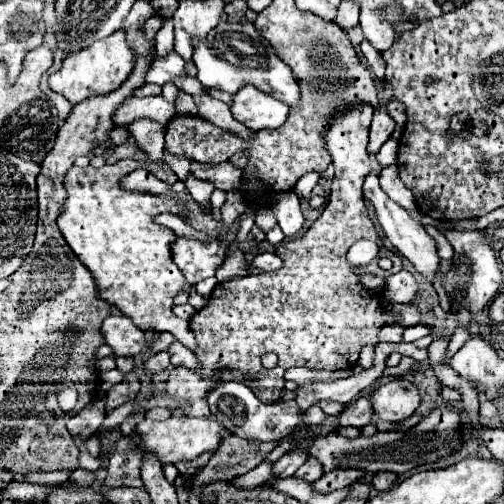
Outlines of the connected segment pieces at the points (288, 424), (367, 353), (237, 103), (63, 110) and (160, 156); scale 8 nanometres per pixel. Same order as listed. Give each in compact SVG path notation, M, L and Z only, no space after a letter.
M224 382L222 388L216 388L208 396L208 404L212 414L218 418L218 422L228 428L230 434L236 434L240 438L248 440L260 440L260 442L280 442L288 434L292 434L298 426L318 424L326 418L326 414L318 414L318 406L312 406L308 412L302 412L296 402L278 402L278 404L262 404L254 392L246 384L238 382Z
M366 345L360 352L358 364L360 364L364 369L371 368L374 363L374 356L374 346Z
M246 84L242 86L232 100L232 116L250 130L278 128L288 118L288 106L266 92Z
M46 78L42 80L42 90L46 92L46 96L54 102L54 106L56 106L56 110L58 110L58 116L60 116L60 120L66 120L68 118L68 114L72 112L72 104L64 98L64 96L58 96L56 92L50 92L50 88L48 88L48 82L46 82Z
M140 118L132 122L128 130L136 140L136 146L142 152L146 152L148 160L164 162L164 126L162 124L148 118Z

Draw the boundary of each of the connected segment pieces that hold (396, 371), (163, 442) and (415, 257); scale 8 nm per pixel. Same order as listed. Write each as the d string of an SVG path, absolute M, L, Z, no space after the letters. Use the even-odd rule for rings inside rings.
M404 356L404 358L400 360L398 366L394 366L394 368L384 368L384 376L400 378L400 376L404 376L404 374L412 374L412 372L416 372L416 370L418 370L418 362L416 362L414 358Z
M168 418L164 422L142 420L134 428L142 440L142 452L154 454L162 464L176 464L198 458L206 450L216 450L224 438L224 428L214 418Z
M368 174L368 184L364 184L364 198L374 206L376 216L378 216L378 222L380 222L380 226L384 228L384 234L388 236L388 240L392 242L392 246L394 246L404 258L408 258L408 260L414 264L414 268L416 268L430 284L434 284L436 272L438 272L438 266L440 266L440 256L438 256L438 244L436 244L436 240L424 230L422 224L414 222L414 220L410 218L410 214L408 214L402 206L398 206L394 200L390 200L390 198L384 194L384 190L378 186L378 176L376 176L376 174Z

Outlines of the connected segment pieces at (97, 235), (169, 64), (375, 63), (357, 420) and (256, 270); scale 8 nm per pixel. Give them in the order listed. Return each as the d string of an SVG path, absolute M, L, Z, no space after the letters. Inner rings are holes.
M130 158L112 165L104 164L98 169L91 165L70 168L64 178L68 200L58 218L58 228L76 258L92 272L102 300L116 306L144 332L172 332L176 340L194 350L196 340L188 322L182 322L172 314L172 300L186 284L170 256L174 232L152 222L160 212L180 214L182 206L170 198L122 190L118 178L136 168L140 168L140 164Z
M172 50L166 56L156 56L146 72L146 82L154 82L158 86L166 84L174 76L184 76L184 60Z
M366 38L362 40L360 48L362 48L362 54L364 54L364 58L368 60L368 64L370 64L375 76L379 80L384 80L386 63L383 60L381 53L378 52L378 50L376 50L376 48L374 48L374 46L372 46L372 44L366 40Z
M358 398L354 402L350 402L348 406L344 406L342 414L338 416L338 426L354 426L354 428L362 428L366 424L372 422L372 408L370 408L370 400L368 398Z
M264 252L264 254L258 254L252 264L250 264L250 274L262 274L262 272L272 272L272 270L278 270L282 266L282 260L274 254L274 252Z

